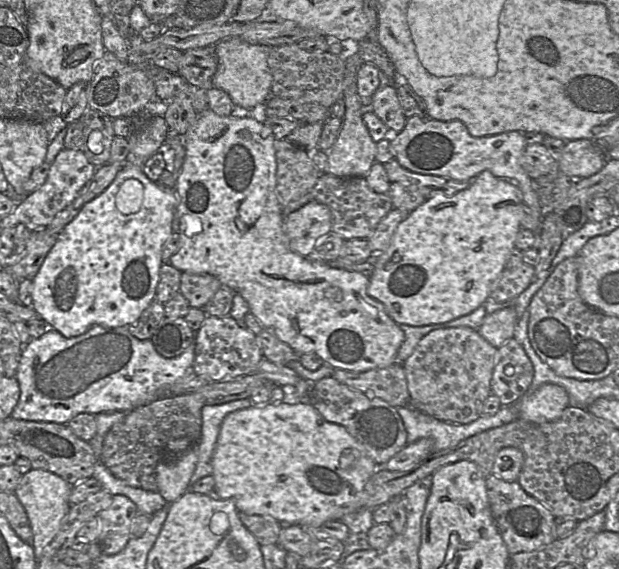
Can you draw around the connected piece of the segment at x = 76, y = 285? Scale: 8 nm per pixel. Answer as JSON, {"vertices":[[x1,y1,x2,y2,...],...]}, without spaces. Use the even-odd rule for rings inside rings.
{"vertices":[[162,113,144,116,136,123,129,139,129,154,122,169,111,184,99,195,85,203,78,214,58,234,37,274,32,278,32,308,51,328,70,338,85,333,94,326,109,328,125,326,134,322,155,297,162,264,161,253,165,241,172,233,172,220,178,203,176,191,164,192,156,182,143,172,147,160,163,150,162,145,170,130],[128,178,138,179,144,187,140,209,131,214,121,213,115,203,122,182]]}

